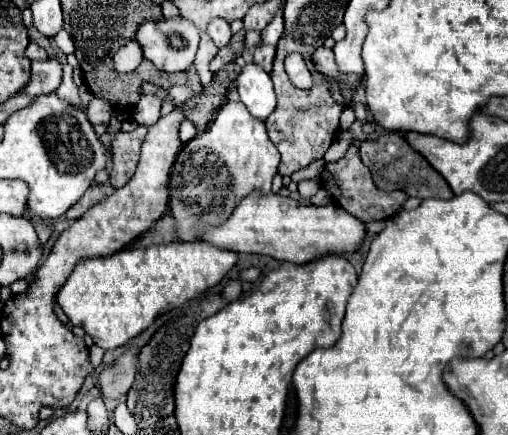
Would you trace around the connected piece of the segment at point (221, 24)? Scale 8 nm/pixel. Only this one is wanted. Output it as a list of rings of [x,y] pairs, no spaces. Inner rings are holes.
[[[215,18],[215,20],[209,22],[207,34],[209,34],[209,38],[215,42],[217,48],[225,46],[225,44],[231,40],[231,36],[233,36],[233,32],[231,32],[231,28],[229,28],[229,22],[219,20],[219,18]]]

